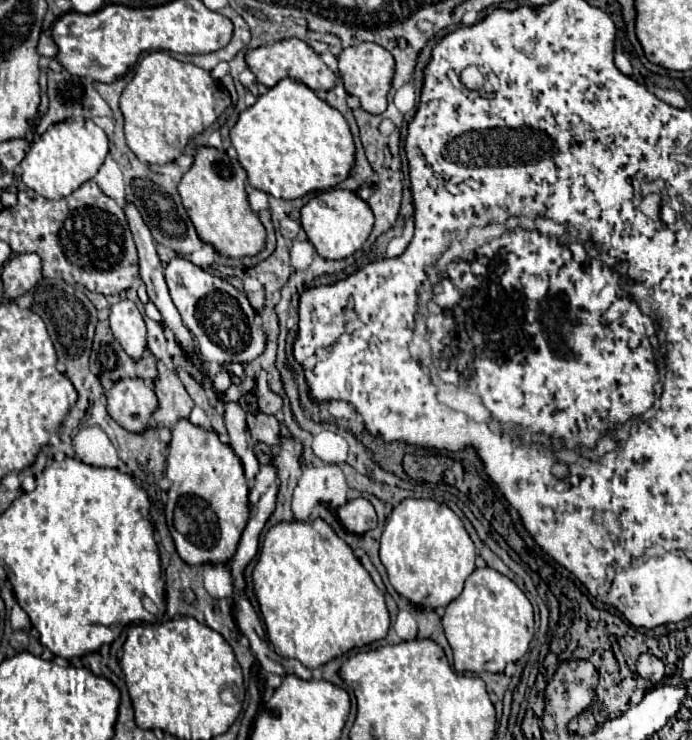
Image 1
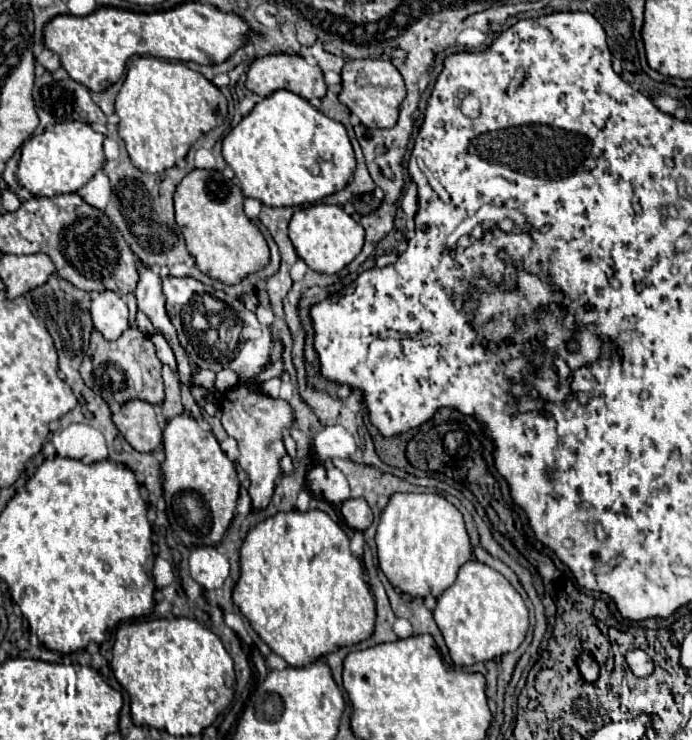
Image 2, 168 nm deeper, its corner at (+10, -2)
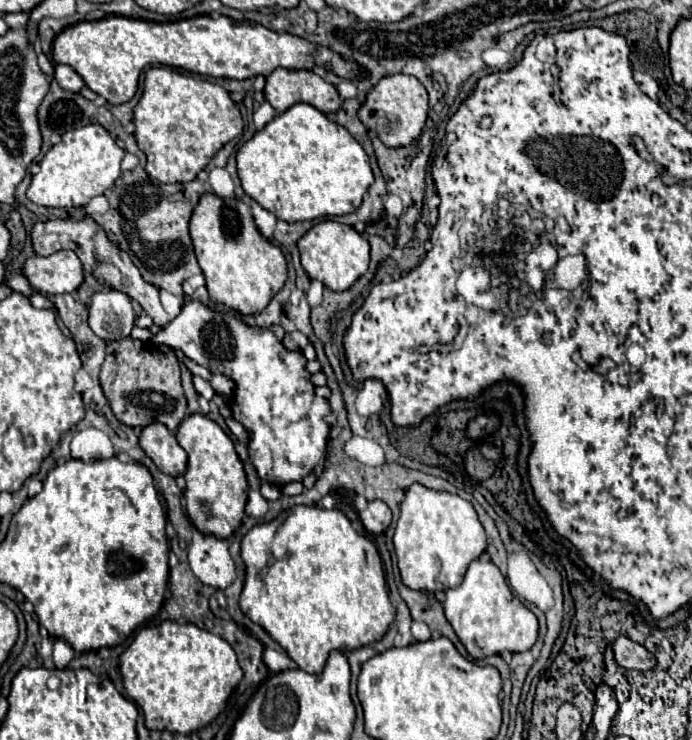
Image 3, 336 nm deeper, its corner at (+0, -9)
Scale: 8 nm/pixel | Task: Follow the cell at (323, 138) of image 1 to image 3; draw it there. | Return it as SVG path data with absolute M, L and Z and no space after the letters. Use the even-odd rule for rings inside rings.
M293 104L285 112L277 114L263 130L255 132L237 152L237 174L243 190L265 210L273 212L279 220L317 220L341 216L357 210L361 206L363 194L373 184L373 172L369 166L369 156L361 144L339 124L331 122L323 112L311 104Z

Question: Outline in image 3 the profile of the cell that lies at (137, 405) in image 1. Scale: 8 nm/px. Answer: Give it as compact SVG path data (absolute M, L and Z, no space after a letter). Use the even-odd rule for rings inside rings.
M151 422L139 430L139 446L155 462L155 466L171 476L183 474L187 468L187 454L177 444L175 436L161 422Z

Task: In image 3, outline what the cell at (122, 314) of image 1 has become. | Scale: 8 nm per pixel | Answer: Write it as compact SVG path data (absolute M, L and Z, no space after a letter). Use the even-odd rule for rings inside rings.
M111 288L93 294L89 304L89 326L103 340L127 338L135 326L131 298Z

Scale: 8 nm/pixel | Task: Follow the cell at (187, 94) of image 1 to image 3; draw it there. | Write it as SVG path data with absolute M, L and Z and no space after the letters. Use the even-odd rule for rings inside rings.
M149 68L143 80L143 96L133 112L135 140L145 152L145 172L159 182L189 182L193 180L211 160L211 156L229 140L243 132L243 118L229 92L219 84L203 80L201 76L181 74L171 68Z

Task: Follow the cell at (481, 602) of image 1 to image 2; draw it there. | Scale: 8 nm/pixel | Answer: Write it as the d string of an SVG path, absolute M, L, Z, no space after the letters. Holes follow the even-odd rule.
M467 561L459 569L457 581L437 597L433 617L445 637L453 663L463 667L515 651L529 629L523 597L501 573L479 561Z

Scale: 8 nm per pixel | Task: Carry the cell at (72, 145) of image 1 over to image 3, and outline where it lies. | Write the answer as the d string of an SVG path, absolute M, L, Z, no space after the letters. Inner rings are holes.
M87 124L65 132L61 142L51 146L39 162L39 172L33 174L27 198L47 208L79 208L115 184L121 174L119 166L123 156L125 150L115 144L111 134L101 124Z

